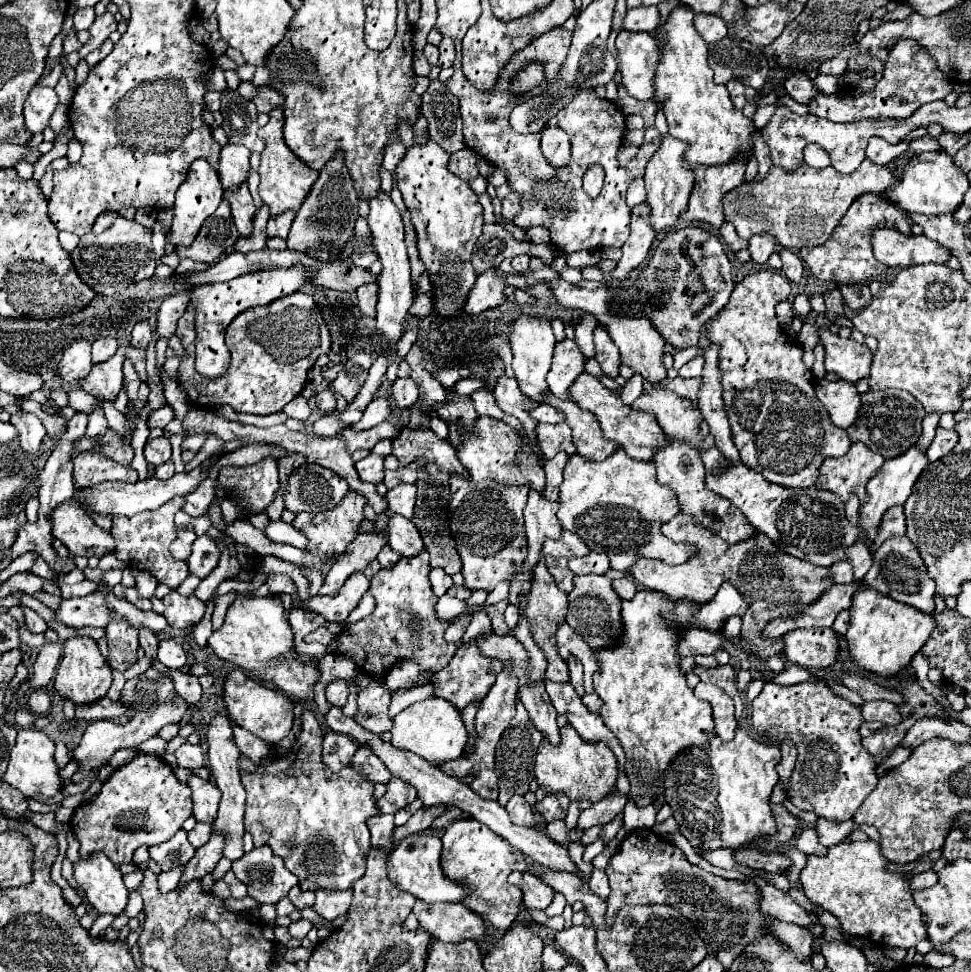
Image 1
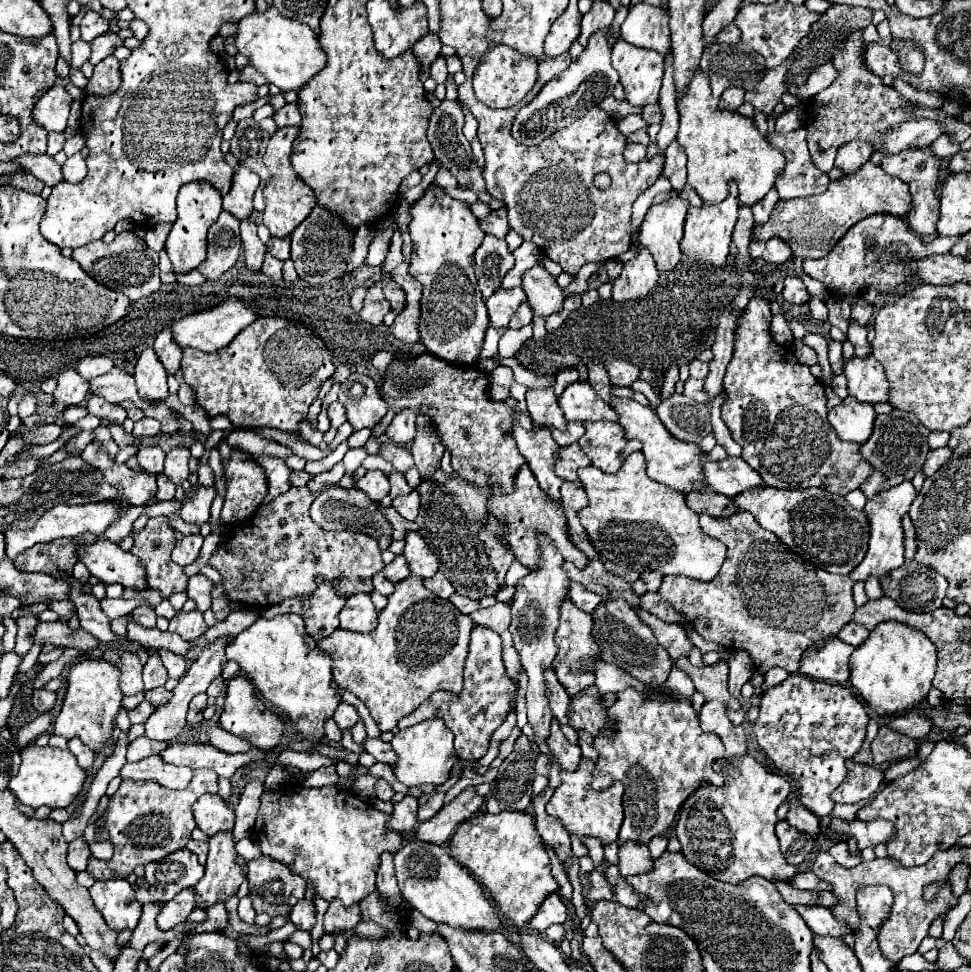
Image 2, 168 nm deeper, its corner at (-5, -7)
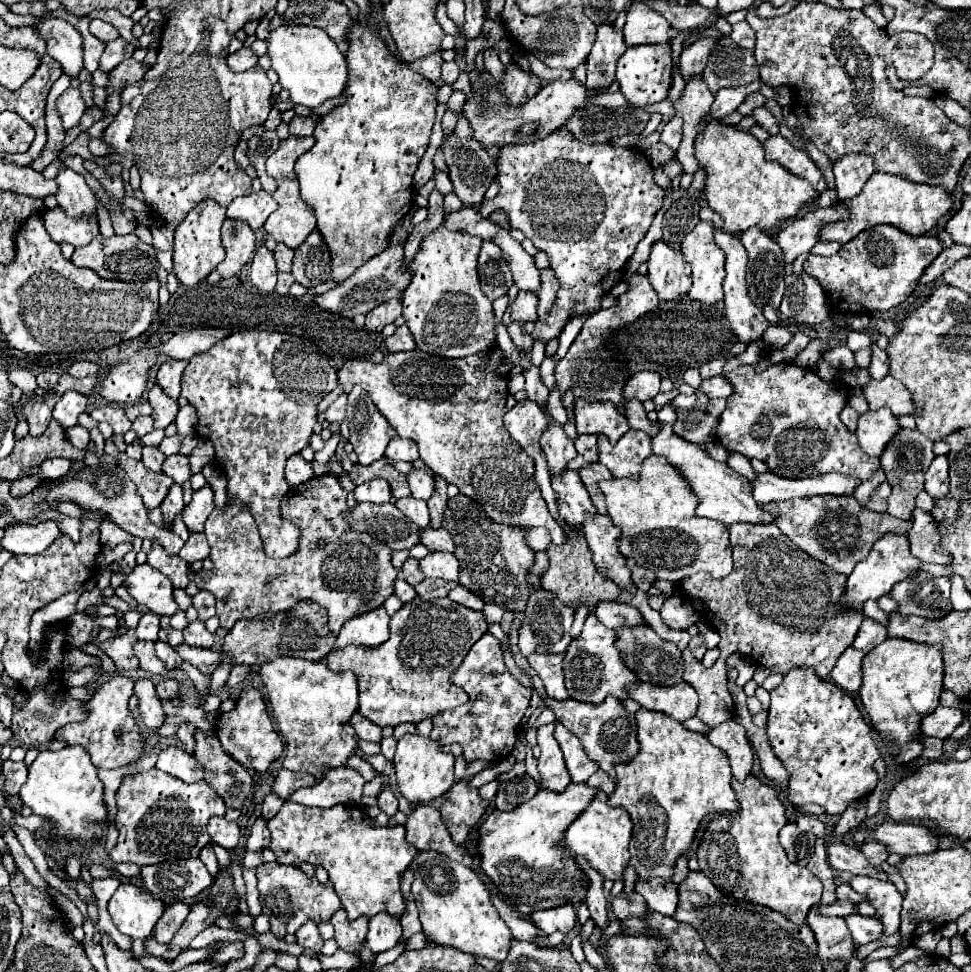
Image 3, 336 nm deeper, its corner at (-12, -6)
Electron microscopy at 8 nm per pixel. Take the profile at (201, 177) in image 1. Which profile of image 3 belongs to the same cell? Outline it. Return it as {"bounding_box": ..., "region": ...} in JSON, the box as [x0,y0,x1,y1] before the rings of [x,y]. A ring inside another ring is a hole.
{"bounding_box":[173,198,225,286],"region":[[[205,198],[177,226],[175,244],[173,244],[173,272],[177,274],[181,284],[185,284],[185,286],[197,284],[209,272],[213,272],[215,266],[225,258],[225,250],[221,246],[221,224],[223,224],[223,220],[225,220],[225,208],[219,202]]]}

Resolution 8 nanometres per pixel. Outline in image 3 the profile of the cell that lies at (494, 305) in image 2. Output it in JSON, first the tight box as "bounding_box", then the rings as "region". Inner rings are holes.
{"bounding_box":[511,292,537,320],"region":[[[519,292],[511,302],[511,318],[513,320],[537,320],[537,296]]]}

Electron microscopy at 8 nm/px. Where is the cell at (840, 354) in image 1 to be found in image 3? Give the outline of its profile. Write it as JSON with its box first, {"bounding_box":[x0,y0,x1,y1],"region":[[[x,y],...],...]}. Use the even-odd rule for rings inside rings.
{"bounding_box":[863,374,913,416],"region":[[[889,374],[883,380],[871,378],[863,386],[863,394],[869,402],[869,408],[889,408],[895,416],[913,414],[913,402],[909,390]]]}

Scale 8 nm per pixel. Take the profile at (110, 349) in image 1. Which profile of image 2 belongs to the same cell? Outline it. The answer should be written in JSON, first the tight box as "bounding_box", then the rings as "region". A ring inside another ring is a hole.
{"bounding_box":[76,355,114,379],"region":[[[98,355],[98,357],[84,357],[84,359],[78,363],[76,371],[78,371],[84,379],[94,379],[94,377],[98,377],[98,375],[108,373],[112,367],[114,367],[112,359]]]}

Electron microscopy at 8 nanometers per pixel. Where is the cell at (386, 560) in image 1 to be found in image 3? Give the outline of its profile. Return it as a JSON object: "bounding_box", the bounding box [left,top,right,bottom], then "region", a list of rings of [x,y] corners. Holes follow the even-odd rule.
{"bounding_box":[401,558,423,586],"region":[[[407,558],[405,564],[401,566],[401,578],[405,582],[409,582],[411,586],[417,586],[421,580],[423,580],[423,574],[419,570],[419,562],[413,560],[413,558]]]}

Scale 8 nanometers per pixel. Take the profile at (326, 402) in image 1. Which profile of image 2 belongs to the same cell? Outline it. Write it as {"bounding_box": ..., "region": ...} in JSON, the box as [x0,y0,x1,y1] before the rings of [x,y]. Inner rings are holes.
{"bounding_box":[328,401,346,429],"region":[[[334,401],[328,405],[328,419],[332,423],[334,429],[338,429],[344,421],[346,421],[346,415],[344,415],[344,405],[340,401]]]}

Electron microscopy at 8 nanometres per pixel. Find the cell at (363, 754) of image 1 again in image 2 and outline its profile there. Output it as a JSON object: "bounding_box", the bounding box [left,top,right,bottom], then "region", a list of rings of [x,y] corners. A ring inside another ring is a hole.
{"bounding_box":[374,779,394,801],"region":[[[378,779],[374,791],[376,791],[376,799],[380,799],[380,801],[390,801],[394,795],[394,791],[386,779]]]}

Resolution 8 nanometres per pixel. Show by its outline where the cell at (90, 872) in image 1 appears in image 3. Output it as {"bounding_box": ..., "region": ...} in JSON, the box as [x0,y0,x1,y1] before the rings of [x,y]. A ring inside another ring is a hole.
{"bounding_box":[107,882,165,940],"region":[[[127,882],[119,884],[117,892],[107,904],[107,910],[121,934],[131,936],[133,940],[145,940],[151,936],[157,918],[165,910],[165,904],[159,898],[153,898],[153,894]]]}

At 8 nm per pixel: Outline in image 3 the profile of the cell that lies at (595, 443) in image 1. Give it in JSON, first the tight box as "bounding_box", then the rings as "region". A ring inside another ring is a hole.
{"bounding_box":[597,430,651,478],"region":[[[629,430],[611,444],[607,436],[599,434],[597,450],[599,462],[603,462],[613,476],[637,478],[641,462],[651,456],[651,438],[643,430]]]}

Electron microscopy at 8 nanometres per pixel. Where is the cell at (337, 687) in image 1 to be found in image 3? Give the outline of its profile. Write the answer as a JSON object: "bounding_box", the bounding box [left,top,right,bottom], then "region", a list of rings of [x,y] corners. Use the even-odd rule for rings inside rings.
{"bounding_box":[351,712,381,742],"region":[[[359,712],[353,714],[351,726],[355,728],[355,732],[357,732],[359,738],[371,740],[371,742],[381,742],[381,726],[375,726],[371,720],[363,718]]]}

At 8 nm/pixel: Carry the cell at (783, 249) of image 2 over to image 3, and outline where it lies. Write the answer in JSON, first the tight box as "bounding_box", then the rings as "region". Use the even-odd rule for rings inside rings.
{"bounding_box":[775,204,847,264],"region":[[[833,204],[831,208],[821,208],[815,212],[805,214],[801,220],[793,222],[785,230],[781,230],[775,240],[783,250],[785,262],[791,264],[797,256],[809,252],[817,244],[819,228],[827,222],[837,222],[847,218],[847,210],[843,210],[839,204]]]}

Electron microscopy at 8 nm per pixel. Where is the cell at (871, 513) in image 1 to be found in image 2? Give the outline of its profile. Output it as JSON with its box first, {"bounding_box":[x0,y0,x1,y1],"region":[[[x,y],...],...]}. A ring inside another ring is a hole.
{"bounding_box":[850,481,914,581],"region":[[[904,481],[892,489],[886,489],[882,493],[878,493],[874,499],[870,499],[864,507],[868,519],[870,519],[870,547],[868,553],[864,557],[864,561],[850,573],[850,579],[856,581],[866,581],[868,577],[888,577],[890,571],[894,571],[896,567],[902,567],[904,563],[904,529],[902,529],[902,517],[904,513],[908,513],[908,507],[914,501],[914,487],[910,481]]]}

